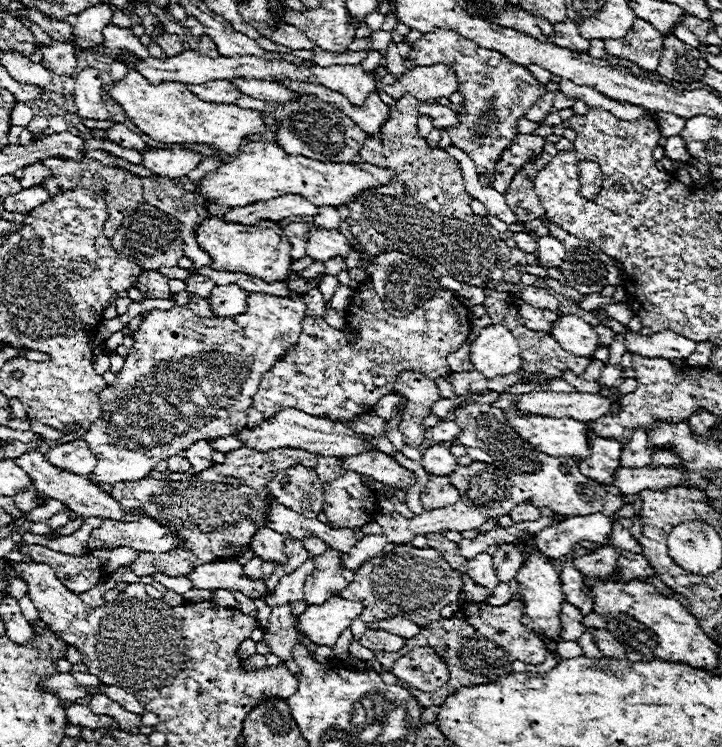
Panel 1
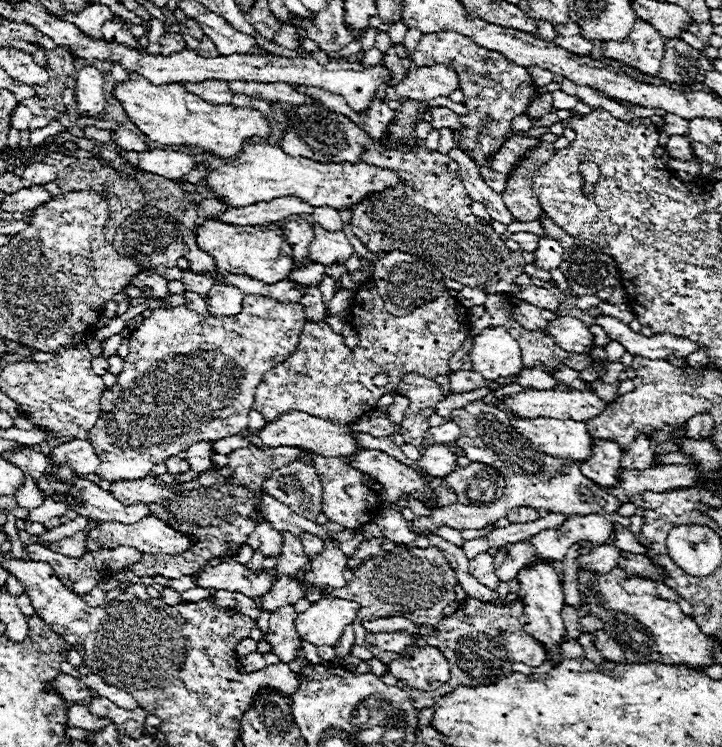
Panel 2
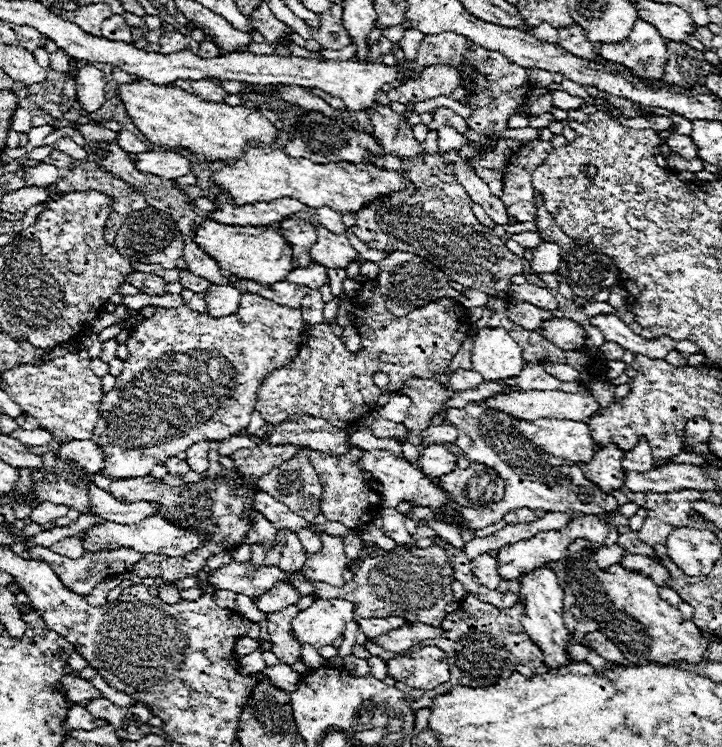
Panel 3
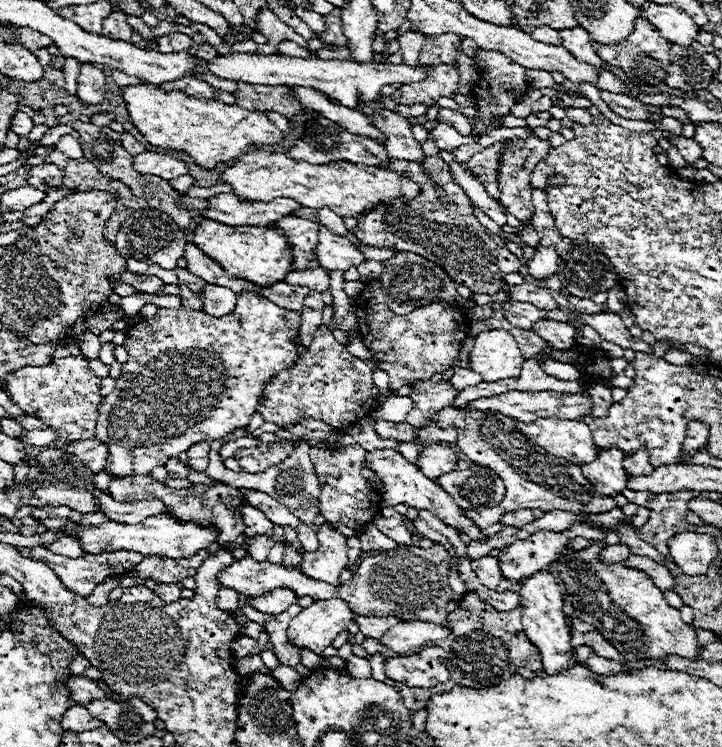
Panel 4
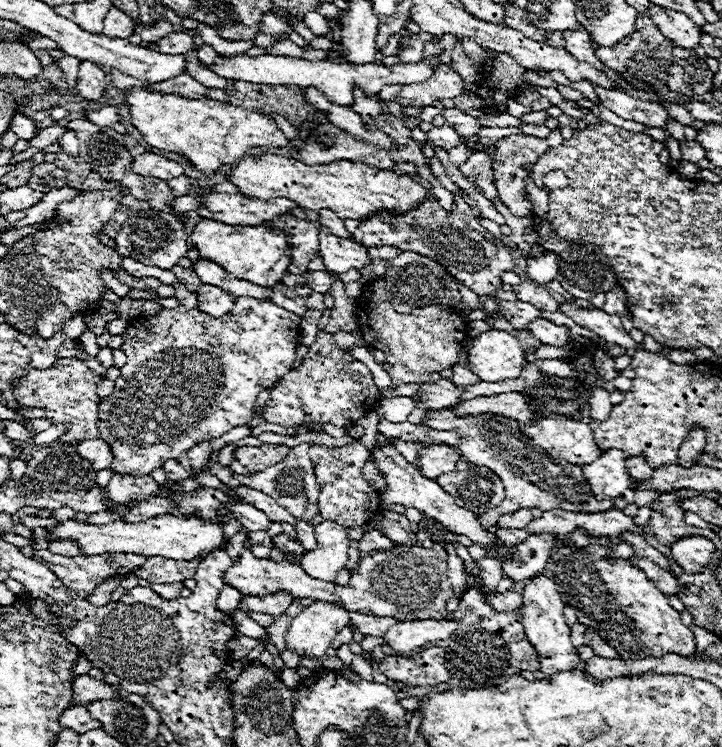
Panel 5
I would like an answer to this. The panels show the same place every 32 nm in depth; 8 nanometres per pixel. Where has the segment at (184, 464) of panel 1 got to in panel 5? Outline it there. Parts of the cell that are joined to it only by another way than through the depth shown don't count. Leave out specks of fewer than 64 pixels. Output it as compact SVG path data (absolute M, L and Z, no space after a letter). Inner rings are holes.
M168 460L168 462L164 462L162 470L164 470L164 474L166 474L166 480L170 480L170 482L178 482L178 480L184 480L184 478L190 476L190 474L182 468L182 464L180 464L178 460Z

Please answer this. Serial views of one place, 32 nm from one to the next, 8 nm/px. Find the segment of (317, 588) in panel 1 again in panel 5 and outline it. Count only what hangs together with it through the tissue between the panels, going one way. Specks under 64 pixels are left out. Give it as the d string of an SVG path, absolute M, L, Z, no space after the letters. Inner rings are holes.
M330 520L314 526L314 534L318 544L300 560L300 566L312 578L334 582L336 572L346 566L350 536L344 526Z

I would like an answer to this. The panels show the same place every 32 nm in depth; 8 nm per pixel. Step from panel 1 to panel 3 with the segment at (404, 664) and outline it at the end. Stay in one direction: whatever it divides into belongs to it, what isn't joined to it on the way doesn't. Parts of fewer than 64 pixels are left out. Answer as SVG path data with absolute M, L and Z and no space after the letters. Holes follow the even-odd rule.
M426 646L386 662L388 676L410 686L432 690L450 680L446 654L436 646Z

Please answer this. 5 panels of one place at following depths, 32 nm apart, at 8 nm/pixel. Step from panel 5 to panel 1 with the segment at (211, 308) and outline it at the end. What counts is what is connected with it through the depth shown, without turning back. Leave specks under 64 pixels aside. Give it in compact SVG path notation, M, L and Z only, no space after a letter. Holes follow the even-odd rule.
M236 284L214 286L208 304L212 306L214 316L236 316L246 310L246 292Z

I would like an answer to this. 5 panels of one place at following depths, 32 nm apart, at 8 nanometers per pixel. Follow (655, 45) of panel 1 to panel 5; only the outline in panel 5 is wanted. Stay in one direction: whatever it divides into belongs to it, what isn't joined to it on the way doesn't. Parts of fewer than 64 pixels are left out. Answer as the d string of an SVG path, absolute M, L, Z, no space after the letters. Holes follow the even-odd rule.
M644 16L636 18L636 28L628 38L618 42L616 46L600 46L596 48L596 56L608 66L610 70L622 74L622 78L636 90L646 90L646 92L660 92L666 86L666 66L672 62L672 48L676 44L668 38L662 36L658 26Z

